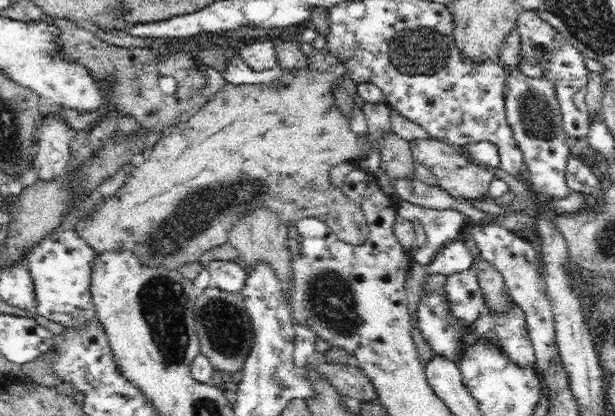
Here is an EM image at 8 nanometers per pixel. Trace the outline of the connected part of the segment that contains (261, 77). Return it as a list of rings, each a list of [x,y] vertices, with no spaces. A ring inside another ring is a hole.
[[[235,54],[222,75],[233,85],[243,85],[276,82],[283,72],[279,64],[276,64],[273,69],[253,70],[249,68],[249,64],[241,58],[240,54]]]

